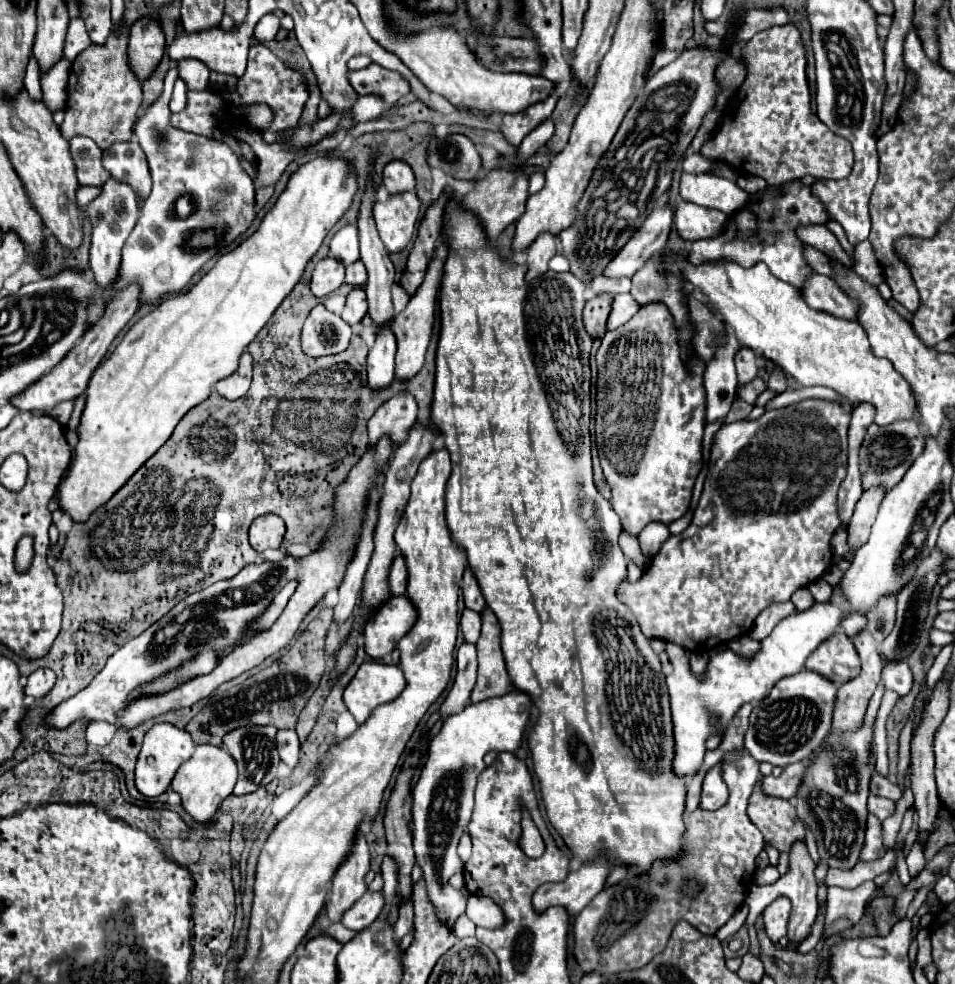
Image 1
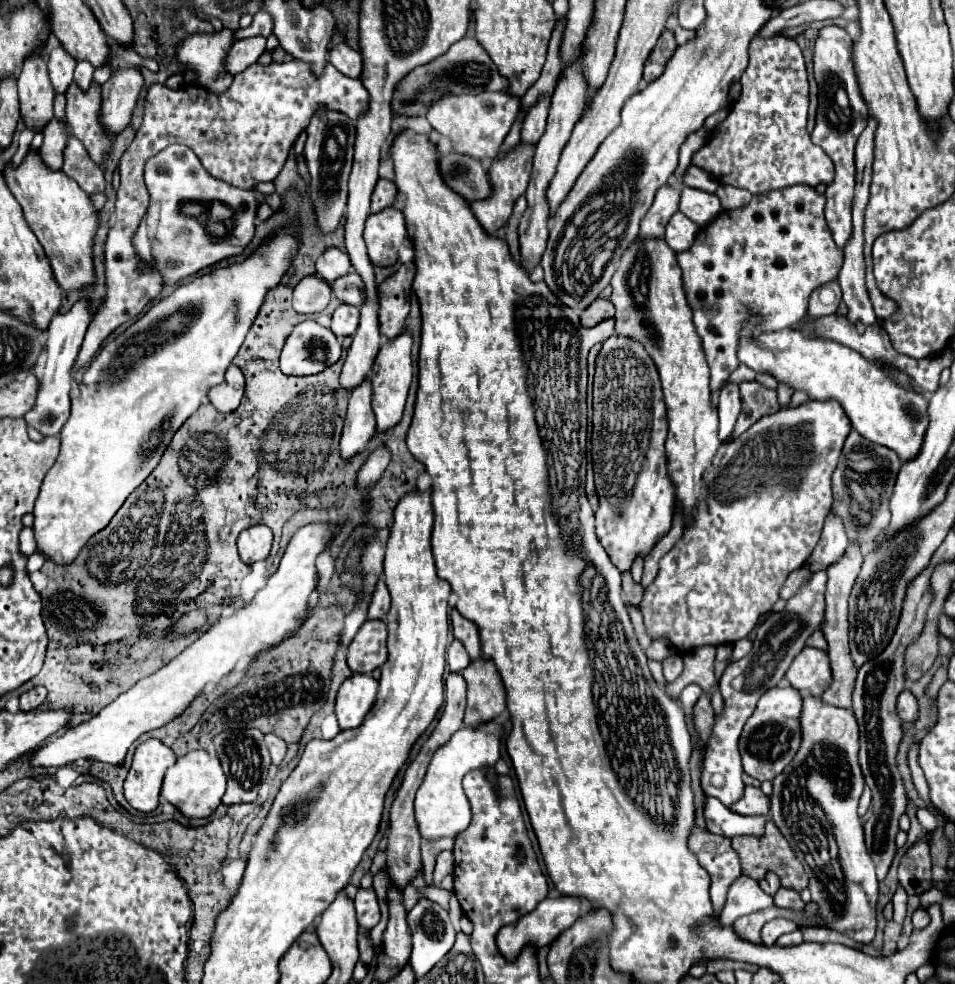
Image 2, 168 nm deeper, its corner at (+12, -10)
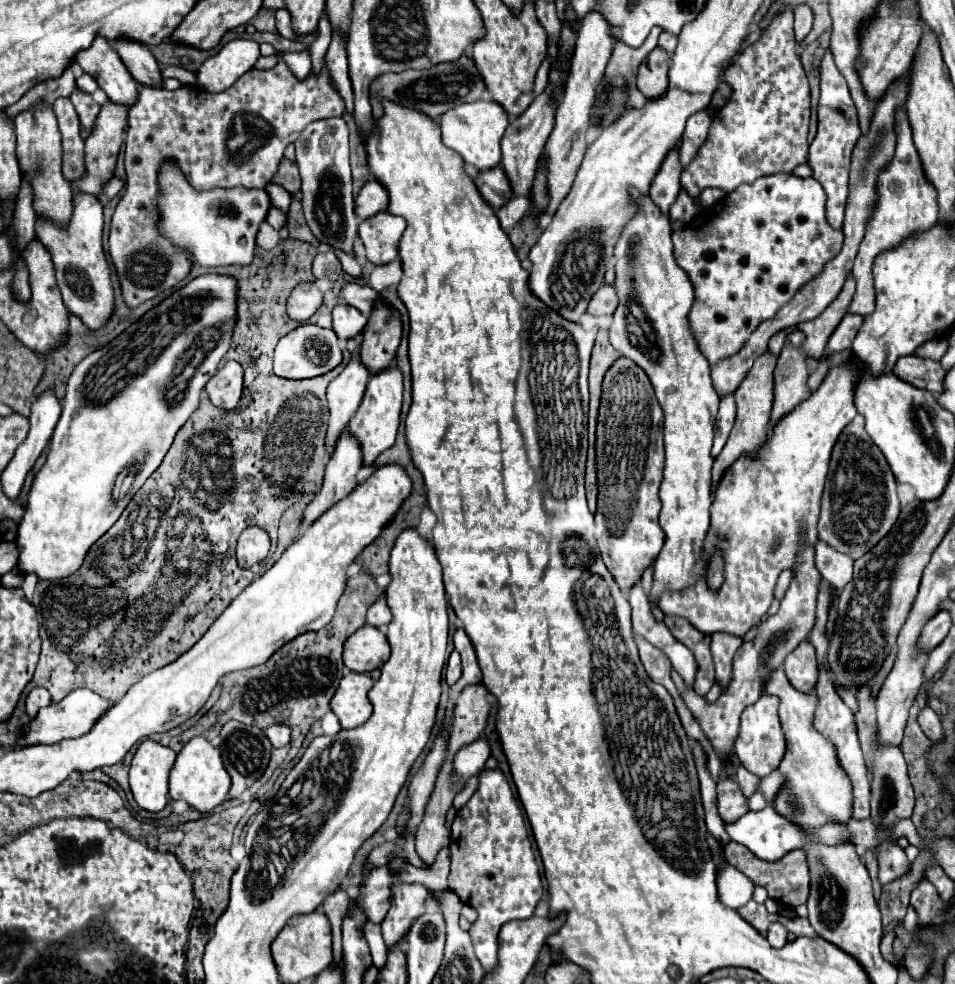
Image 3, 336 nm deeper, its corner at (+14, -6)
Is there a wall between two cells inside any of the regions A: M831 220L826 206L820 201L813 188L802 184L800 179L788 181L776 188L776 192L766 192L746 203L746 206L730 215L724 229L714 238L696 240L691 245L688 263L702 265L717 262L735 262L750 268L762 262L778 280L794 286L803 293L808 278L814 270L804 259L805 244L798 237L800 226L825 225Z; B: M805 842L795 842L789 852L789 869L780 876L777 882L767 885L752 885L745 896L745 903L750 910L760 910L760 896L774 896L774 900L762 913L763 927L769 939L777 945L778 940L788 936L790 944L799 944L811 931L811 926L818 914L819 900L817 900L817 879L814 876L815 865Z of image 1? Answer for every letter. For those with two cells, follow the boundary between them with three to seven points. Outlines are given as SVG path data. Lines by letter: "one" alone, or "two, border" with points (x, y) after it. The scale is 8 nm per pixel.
A: one
B: two, border (776, 897), (784, 895), (790, 903), (787, 934)

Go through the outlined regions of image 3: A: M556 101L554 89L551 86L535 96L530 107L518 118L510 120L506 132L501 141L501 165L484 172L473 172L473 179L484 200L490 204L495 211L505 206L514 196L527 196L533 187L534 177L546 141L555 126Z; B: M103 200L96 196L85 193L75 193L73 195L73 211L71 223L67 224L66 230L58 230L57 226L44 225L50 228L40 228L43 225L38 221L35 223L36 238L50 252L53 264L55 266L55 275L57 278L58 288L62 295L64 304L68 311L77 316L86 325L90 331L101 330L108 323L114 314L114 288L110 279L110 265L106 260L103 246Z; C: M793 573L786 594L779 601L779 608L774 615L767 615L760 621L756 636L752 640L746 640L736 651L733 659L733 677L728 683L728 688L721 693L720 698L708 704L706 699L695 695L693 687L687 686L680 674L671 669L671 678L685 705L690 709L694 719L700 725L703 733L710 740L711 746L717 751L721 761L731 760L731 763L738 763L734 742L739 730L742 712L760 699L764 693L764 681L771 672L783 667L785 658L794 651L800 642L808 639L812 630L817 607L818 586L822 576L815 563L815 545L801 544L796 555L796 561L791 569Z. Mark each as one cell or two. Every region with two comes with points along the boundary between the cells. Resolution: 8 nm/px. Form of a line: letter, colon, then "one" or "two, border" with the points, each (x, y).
A: two, border (501, 165), (503, 172), (509, 180), (511, 191), (515, 194)
B: one
C: one

